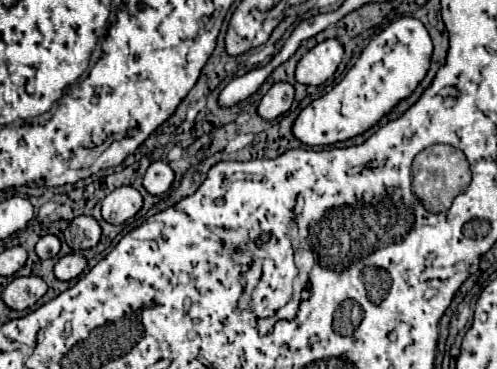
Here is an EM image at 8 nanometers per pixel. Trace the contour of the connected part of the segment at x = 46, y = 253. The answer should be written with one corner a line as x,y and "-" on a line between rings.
52,234
40,238
40,242
36,244
36,254
42,258
42,260
48,260
48,258
56,258
60,252
60,240

